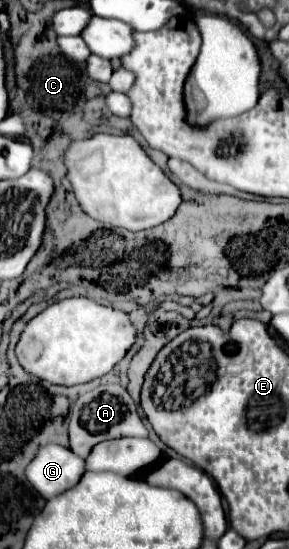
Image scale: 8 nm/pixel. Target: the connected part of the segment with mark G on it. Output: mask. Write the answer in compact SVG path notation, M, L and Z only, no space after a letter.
M45 445L39 449L31 465L27 465L27 481L43 499L51 499L81 479L85 461L63 445Z

